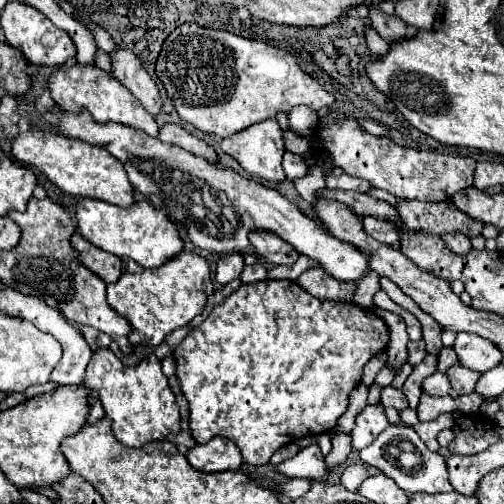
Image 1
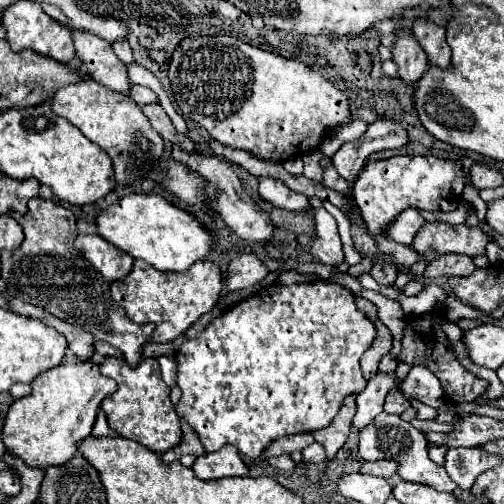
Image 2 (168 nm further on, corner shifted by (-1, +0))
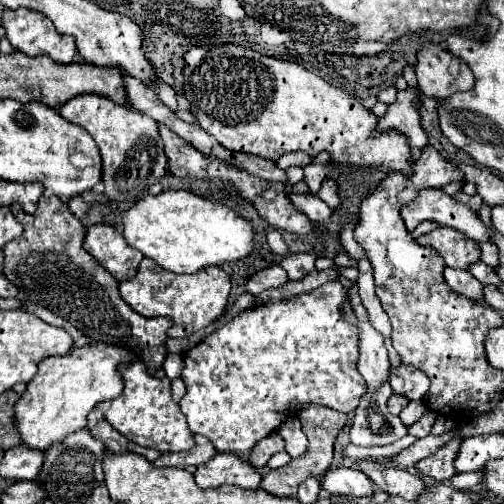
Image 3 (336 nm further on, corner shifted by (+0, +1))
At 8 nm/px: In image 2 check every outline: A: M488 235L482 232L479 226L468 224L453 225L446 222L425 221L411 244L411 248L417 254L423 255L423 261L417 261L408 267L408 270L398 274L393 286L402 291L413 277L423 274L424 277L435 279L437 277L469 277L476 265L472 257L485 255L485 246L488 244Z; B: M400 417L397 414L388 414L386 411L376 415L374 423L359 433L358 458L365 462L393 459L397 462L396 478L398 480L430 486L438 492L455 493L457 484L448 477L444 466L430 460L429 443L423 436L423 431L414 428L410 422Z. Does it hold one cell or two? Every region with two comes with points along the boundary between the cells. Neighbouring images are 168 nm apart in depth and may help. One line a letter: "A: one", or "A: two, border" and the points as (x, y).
A: two, border (471, 257), (465, 253), (441, 253), (425, 266), (423, 273)
B: one

